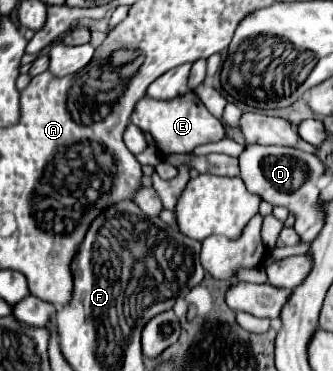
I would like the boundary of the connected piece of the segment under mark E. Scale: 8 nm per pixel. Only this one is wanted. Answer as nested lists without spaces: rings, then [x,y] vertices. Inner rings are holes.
[[[187,91],[185,95],[171,99],[171,101],[157,101],[151,97],[143,97],[133,115],[131,123],[141,127],[145,133],[151,133],[151,137],[157,141],[157,147],[161,153],[191,153],[197,145],[213,143],[225,137],[225,129],[217,117],[213,117],[203,101],[193,93]]]

